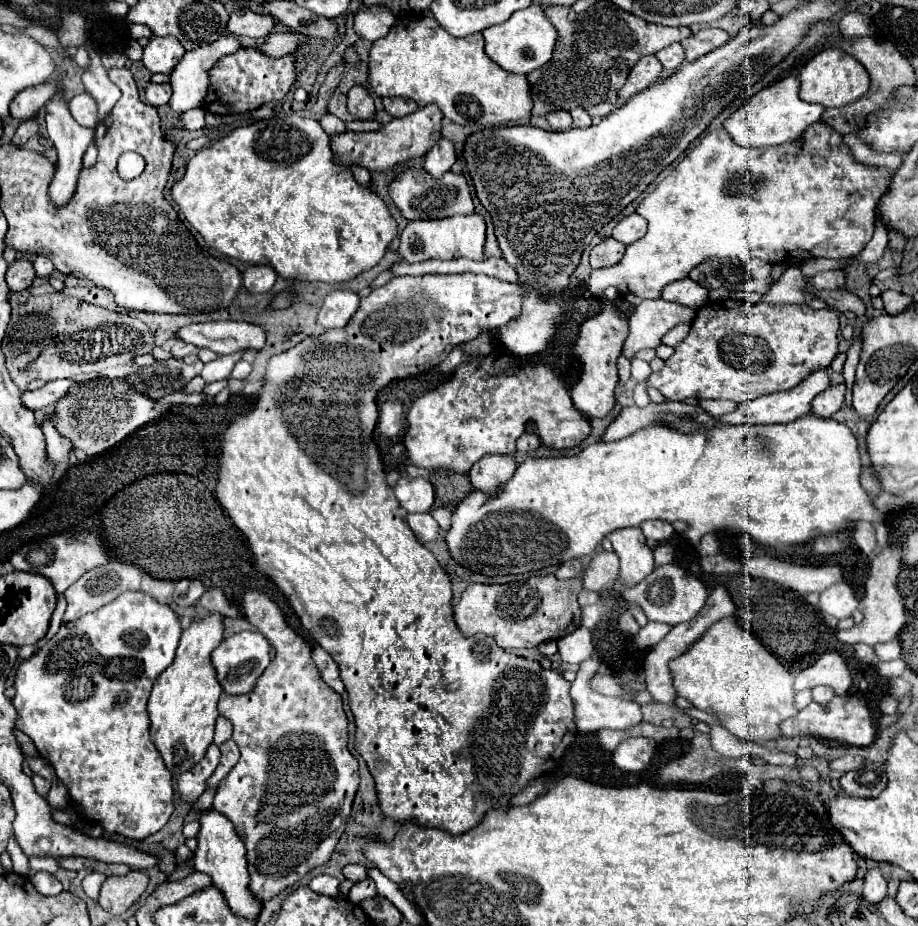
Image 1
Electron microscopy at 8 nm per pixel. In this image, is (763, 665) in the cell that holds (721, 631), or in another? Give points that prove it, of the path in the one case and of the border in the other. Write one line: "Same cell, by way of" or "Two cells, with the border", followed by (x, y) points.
Same cell, by way of (750, 644)

